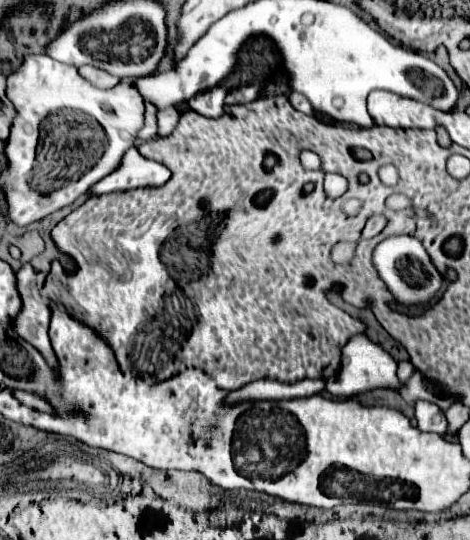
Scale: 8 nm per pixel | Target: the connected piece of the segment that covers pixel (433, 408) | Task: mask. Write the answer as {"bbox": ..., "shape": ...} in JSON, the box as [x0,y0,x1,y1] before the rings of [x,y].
{"bbox":[416,402,444,436],"shape":[[[416,402],[416,420],[422,432],[436,432],[444,436],[444,412],[436,404]]]}

